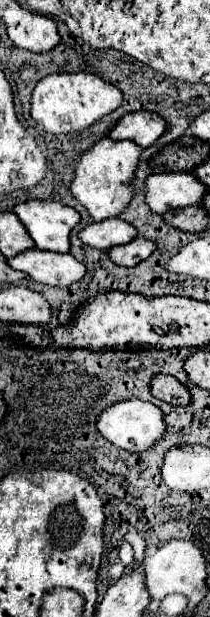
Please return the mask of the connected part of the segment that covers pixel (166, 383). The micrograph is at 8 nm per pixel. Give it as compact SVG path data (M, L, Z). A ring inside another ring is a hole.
M154 375L154 379L150 379L150 391L156 399L166 401L170 405L188 405L190 403L188 389L170 375Z

